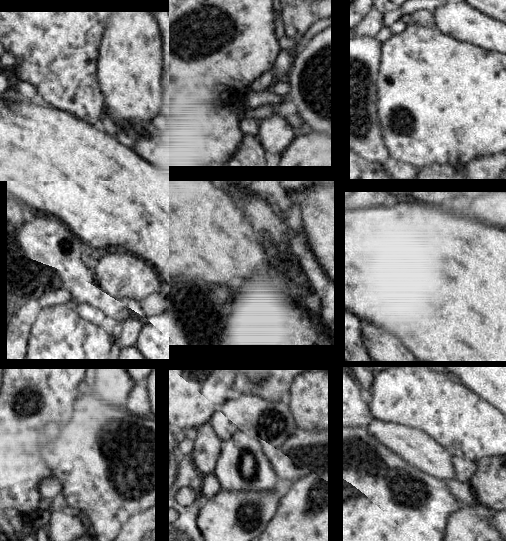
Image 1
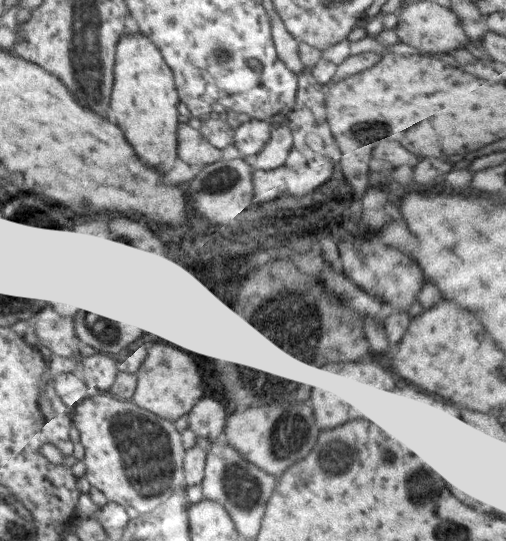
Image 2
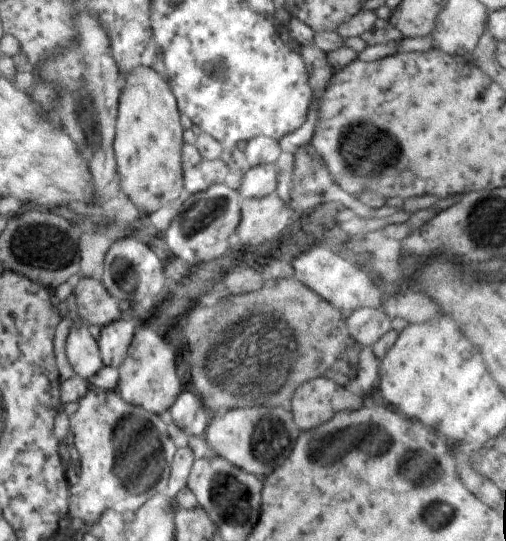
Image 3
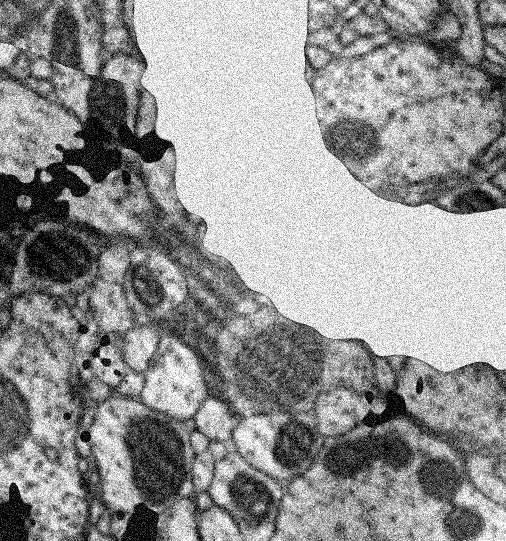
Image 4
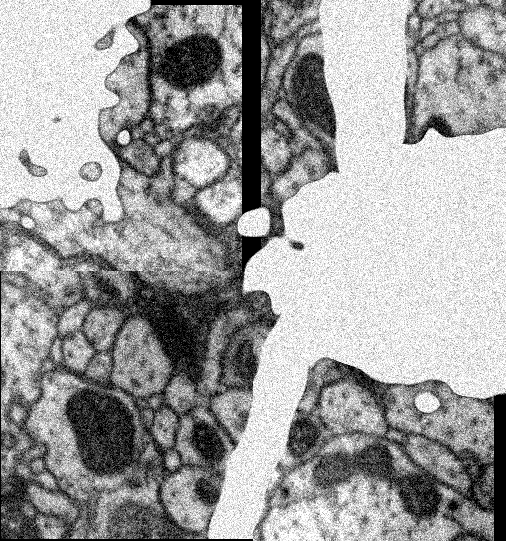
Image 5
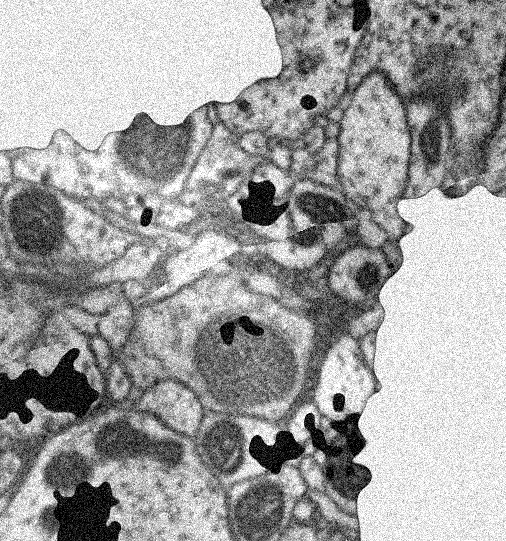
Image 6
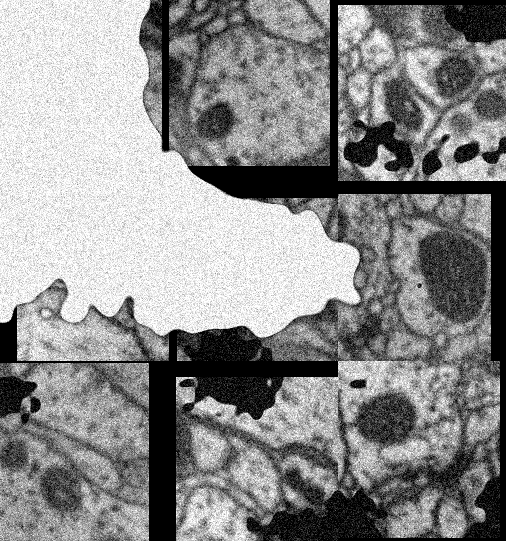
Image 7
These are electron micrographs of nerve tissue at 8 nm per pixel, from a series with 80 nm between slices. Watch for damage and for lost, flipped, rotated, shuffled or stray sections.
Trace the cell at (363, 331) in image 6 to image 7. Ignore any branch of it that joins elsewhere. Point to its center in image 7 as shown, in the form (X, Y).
(249, 470)

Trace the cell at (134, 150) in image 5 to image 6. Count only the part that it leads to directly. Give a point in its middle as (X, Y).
(321, 167)

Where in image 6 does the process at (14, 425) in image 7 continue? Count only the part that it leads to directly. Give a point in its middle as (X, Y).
(173, 404)

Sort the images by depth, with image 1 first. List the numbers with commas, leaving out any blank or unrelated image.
1, 5, 7, 2, 4, 3, 6

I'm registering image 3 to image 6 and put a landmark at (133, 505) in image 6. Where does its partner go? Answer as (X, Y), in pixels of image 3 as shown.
(356, 499)

